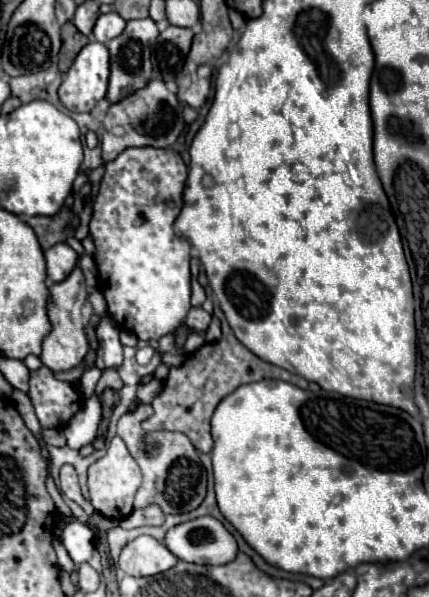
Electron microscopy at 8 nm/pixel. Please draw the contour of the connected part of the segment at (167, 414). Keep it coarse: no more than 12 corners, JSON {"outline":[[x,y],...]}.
{"outline":[[222,338],[170,368],[146,430],[212,450],[210,418],[242,384],[308,382]]}

